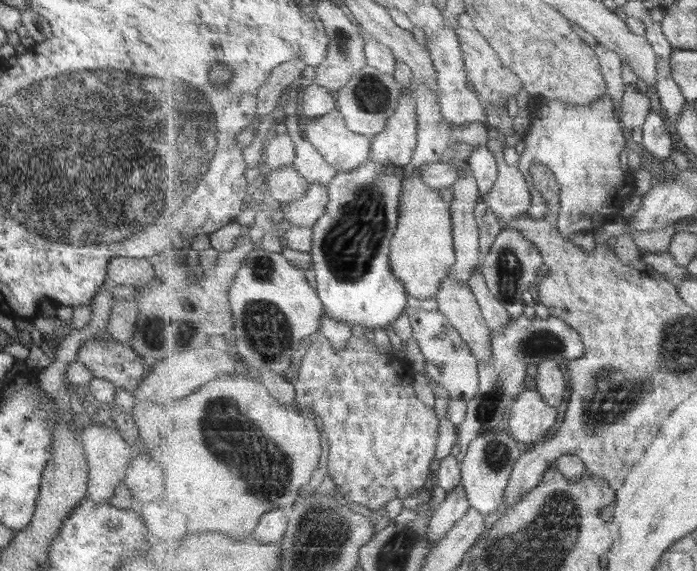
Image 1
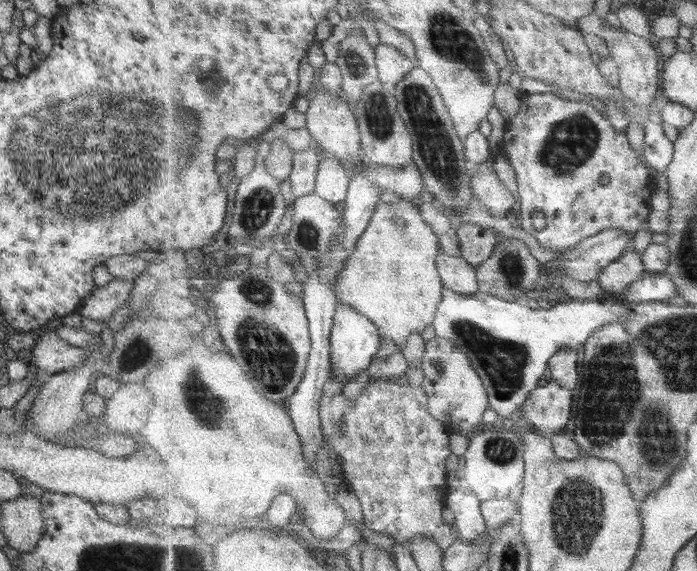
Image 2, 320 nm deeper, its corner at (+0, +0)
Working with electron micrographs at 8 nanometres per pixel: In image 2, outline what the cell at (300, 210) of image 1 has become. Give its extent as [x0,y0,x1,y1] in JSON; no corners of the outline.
[314,156,349,205]

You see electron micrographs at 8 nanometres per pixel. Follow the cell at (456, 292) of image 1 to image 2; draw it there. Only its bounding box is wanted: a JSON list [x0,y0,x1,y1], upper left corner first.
[437,252,480,295]

